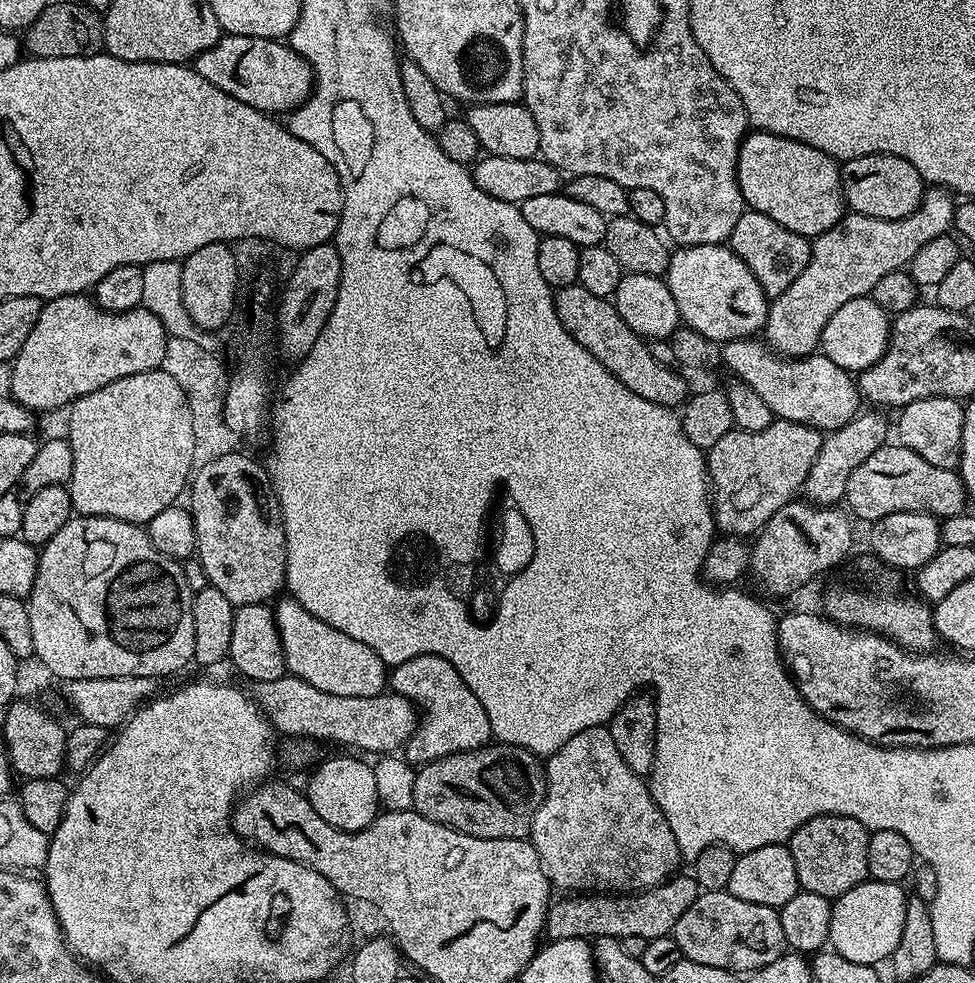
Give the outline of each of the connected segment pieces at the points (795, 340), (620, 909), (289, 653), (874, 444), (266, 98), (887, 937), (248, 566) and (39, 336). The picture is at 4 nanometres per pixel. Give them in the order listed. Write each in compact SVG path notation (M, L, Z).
M932 186L925 191L924 201L920 203L919 208L906 218L883 220L864 216L861 212L852 212L845 215L844 219L838 221L830 230L815 237L812 240L812 257L806 270L802 270L802 274L798 274L798 278L794 278L794 282L790 282L790 286L786 286L786 290L782 290L782 294L778 294L769 303L768 323L762 329L768 347L785 358L813 355L820 347L820 335L822 330L826 330L826 322L834 318L834 313L840 307L846 306L846 302L854 298L872 293L874 286L878 286L878 282L882 282L886 274L901 271L905 266L911 265L914 254L918 254L918 250L926 246L926 242L949 235L956 205L957 201L949 189Z
M673 875L664 883L647 888L645 892L631 894L568 894L565 900L553 899L548 906L548 916L544 920L549 941L566 938L603 938L614 936L626 938L646 938L653 940L672 933L678 918L690 910L693 902L700 897L701 887L688 876Z
M291 598L277 599L274 611L282 638L284 666L291 675L310 682L310 686L318 686L318 690L326 694L342 694L346 698L370 698L385 691L390 680L389 669L366 642L358 642L358 638L334 630L334 626L314 618L310 610Z
M876 410L861 411L853 416L850 422L842 427L829 431L824 436L822 446L818 450L818 458L814 466L810 466L810 474L802 489L803 495L816 506L836 506L845 499L847 483L858 466L886 444L888 436L888 420Z
M224 34L220 41L210 46L210 50L196 57L194 67L198 74L202 74L202 78L206 78L206 82L214 82L226 94L238 98L238 102L246 102L246 106L254 106L258 111L269 114L291 113L306 103L314 91L314 77L308 59L299 56L287 43L280 40Z
M874 879L846 890L846 894L835 897L830 918L828 944L831 951L842 958L859 964L879 965L879 960L887 961L902 938L902 922L906 918L906 892L900 884L887 884Z
M236 452L229 456L213 455L210 462L195 469L190 480L190 496L191 492L190 511L196 531L195 559L202 562L202 570L206 570L209 585L222 590L222 594L226 594L234 606L262 604L279 597L286 584L288 551L284 519L280 517L280 502L266 475L265 465L248 456L239 456Z
M88 294L59 296L41 307L34 330L30 330L26 342L22 342L22 350L18 350L16 359L11 361L11 399L31 408L36 414L48 412L51 408L63 409L79 396L102 390L102 386L110 382L118 382L118 378L157 371L166 358L169 339L162 322L142 306L125 312L108 312L105 308L99 308L95 299Z

